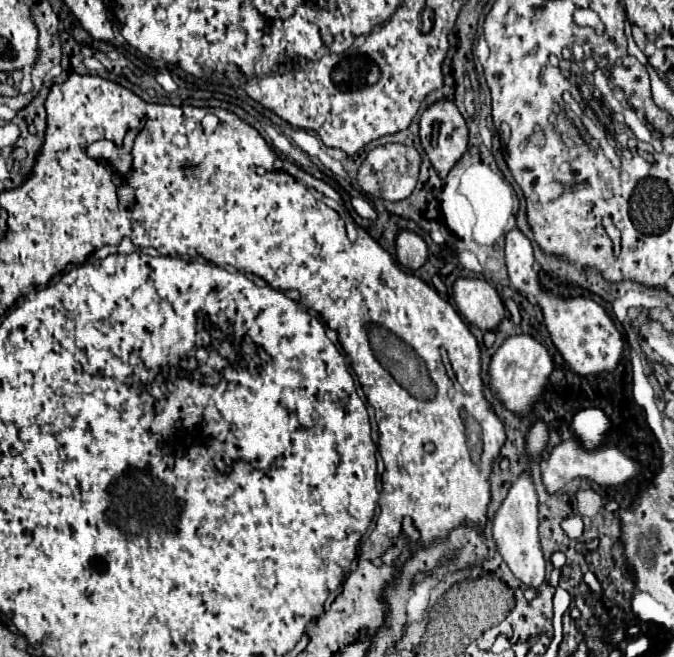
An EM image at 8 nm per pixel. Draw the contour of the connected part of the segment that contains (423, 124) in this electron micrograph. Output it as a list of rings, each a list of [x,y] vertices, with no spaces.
[[[441,98],[435,104],[427,106],[421,114],[421,122],[419,122],[419,136],[421,136],[421,144],[423,150],[431,162],[431,166],[435,168],[435,172],[445,178],[449,174],[449,170],[461,160],[461,156],[467,150],[467,142],[469,142],[469,128],[467,128],[467,120],[463,118],[463,114],[459,112],[459,108],[447,100]]]

